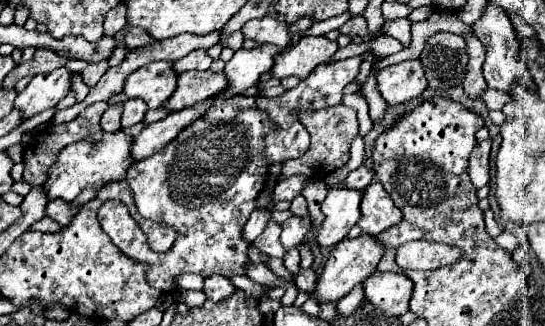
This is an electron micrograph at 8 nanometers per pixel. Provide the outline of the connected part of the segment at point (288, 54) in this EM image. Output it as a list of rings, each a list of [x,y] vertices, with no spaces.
[[[303,37],[293,47],[275,55],[275,65],[271,69],[273,77],[283,79],[297,75],[299,79],[307,79],[309,73],[319,63],[327,61],[337,49],[337,41],[329,41],[327,37]]]

